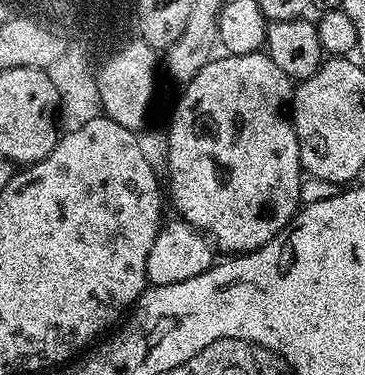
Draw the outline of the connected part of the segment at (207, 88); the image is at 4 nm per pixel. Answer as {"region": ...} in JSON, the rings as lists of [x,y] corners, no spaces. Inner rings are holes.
{"region":[[[263,50],[241,54],[240,56],[222,55],[216,55],[207,65],[201,67],[195,77],[186,81],[184,88],[187,89],[180,94],[179,101],[175,104],[175,113],[171,116],[171,125],[166,125],[165,128],[168,138],[165,170],[167,170],[168,178],[171,179],[171,196],[169,192],[169,200],[170,203],[171,200],[175,203],[175,208],[179,211],[176,212],[178,219],[184,220],[186,224],[192,224],[194,228],[199,229],[204,236],[210,239],[212,245],[218,251],[219,248],[223,251],[223,254],[242,254],[265,246],[265,242],[272,240],[294,218],[301,207],[299,191],[305,179],[305,173],[303,163],[299,157],[297,134],[289,119],[288,108],[293,95],[291,77],[287,76],[285,70],[281,70],[281,66],[277,66],[277,62],[273,62],[273,58]]]}

